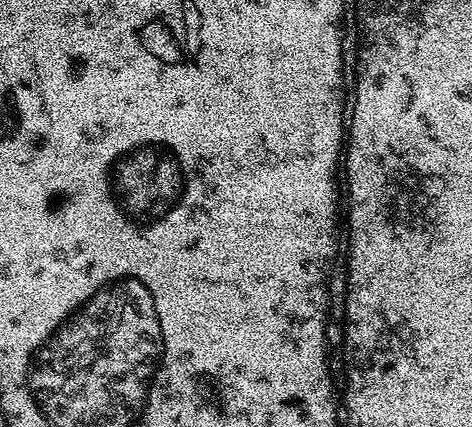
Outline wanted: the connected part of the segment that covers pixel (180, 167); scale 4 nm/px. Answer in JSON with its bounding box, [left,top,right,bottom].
[105,140,189,232]

